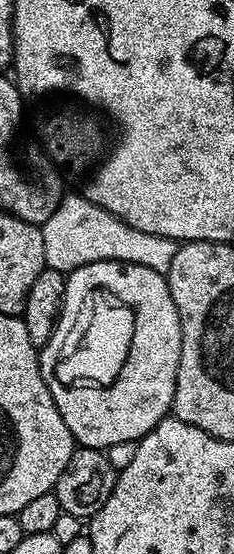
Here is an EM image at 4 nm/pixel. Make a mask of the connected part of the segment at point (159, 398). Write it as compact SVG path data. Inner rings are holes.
M97 261L93 265L81 265L76 271L70 272L66 280L63 307L59 310L55 331L50 341L39 351L41 377L49 393L53 393L61 421L69 425L69 433L73 433L78 446L111 449L107 447L119 447L122 443L134 444L168 418L175 392L177 369L181 361L181 321L177 305L173 305L167 280L161 273L145 269L145 265L121 261ZM95 287L107 287L111 295L119 295L115 303L131 303L131 307L139 311L139 323L135 323L135 347L131 347L131 359L127 359L127 367L123 367L123 375L119 375L119 383L115 383L115 387L95 387L95 383L83 383L83 379L79 379L79 383L71 383L71 355L83 355L83 351L75 351L75 343L83 343L83 339L79 339L79 331L83 331L83 327L95 327L95 319L91 319L91 315L95 315L95 303L91 303L91 295L99 295Z

